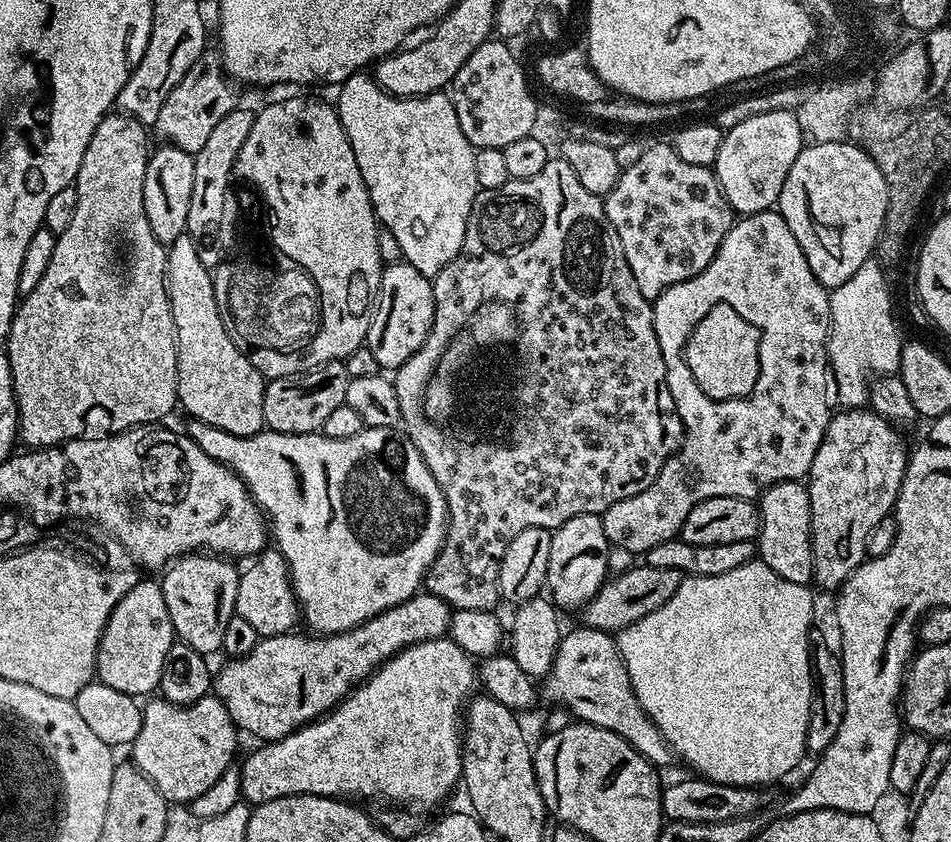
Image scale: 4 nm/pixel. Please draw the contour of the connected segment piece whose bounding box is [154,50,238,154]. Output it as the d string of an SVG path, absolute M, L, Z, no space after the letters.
M205 50L190 66L190 70L170 90L166 102L162 102L162 111L158 113L154 132L161 136L173 148L181 148L195 154L202 150L203 144L210 138L214 126L226 118L238 106L236 100L237 85L226 75L221 57L215 51Z

